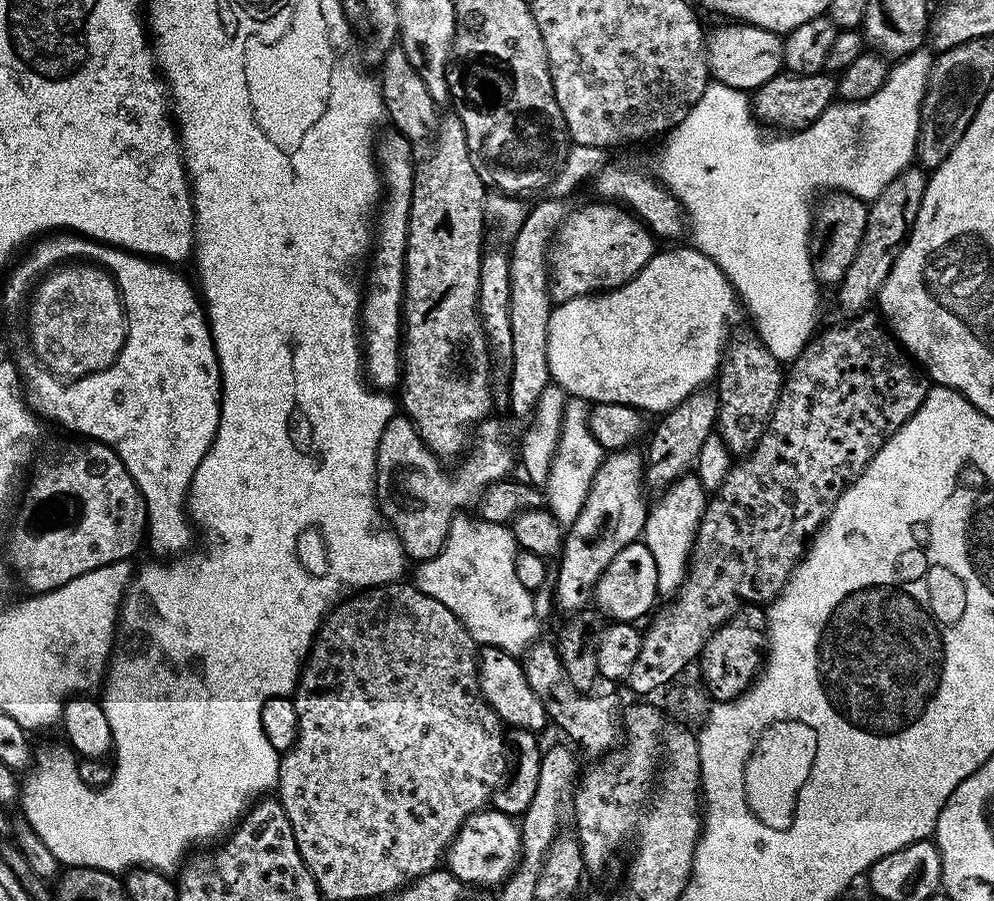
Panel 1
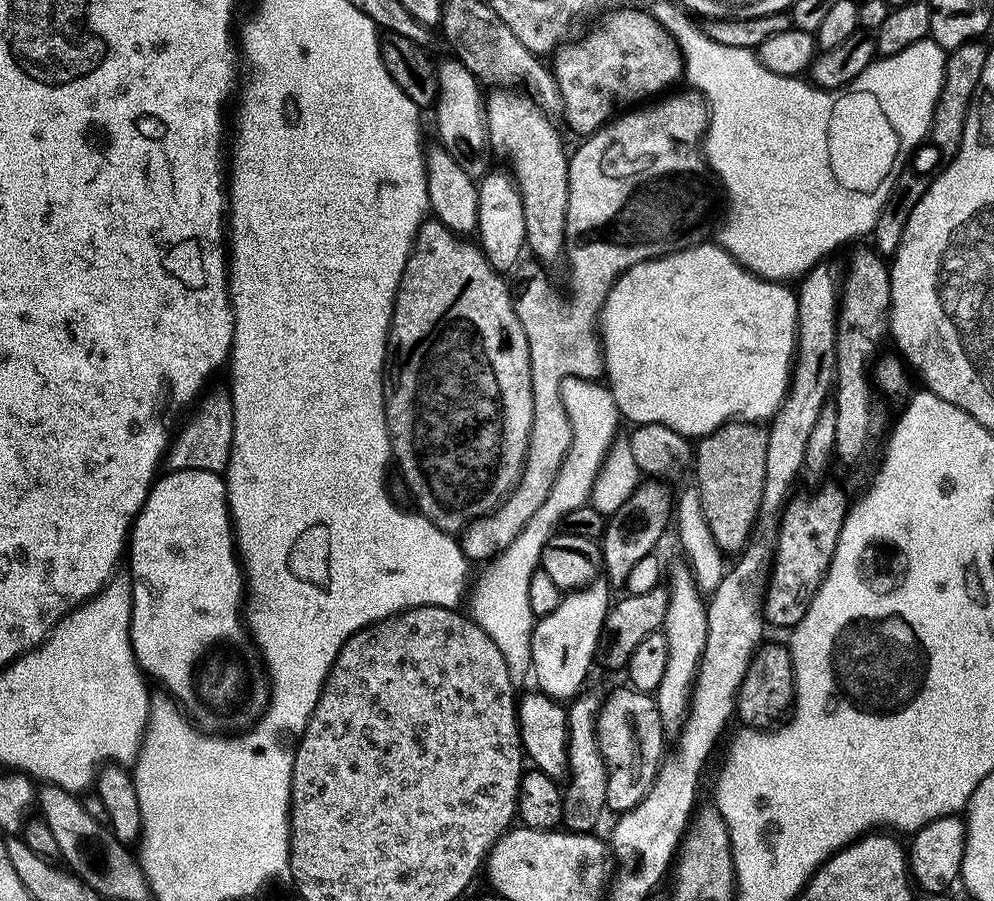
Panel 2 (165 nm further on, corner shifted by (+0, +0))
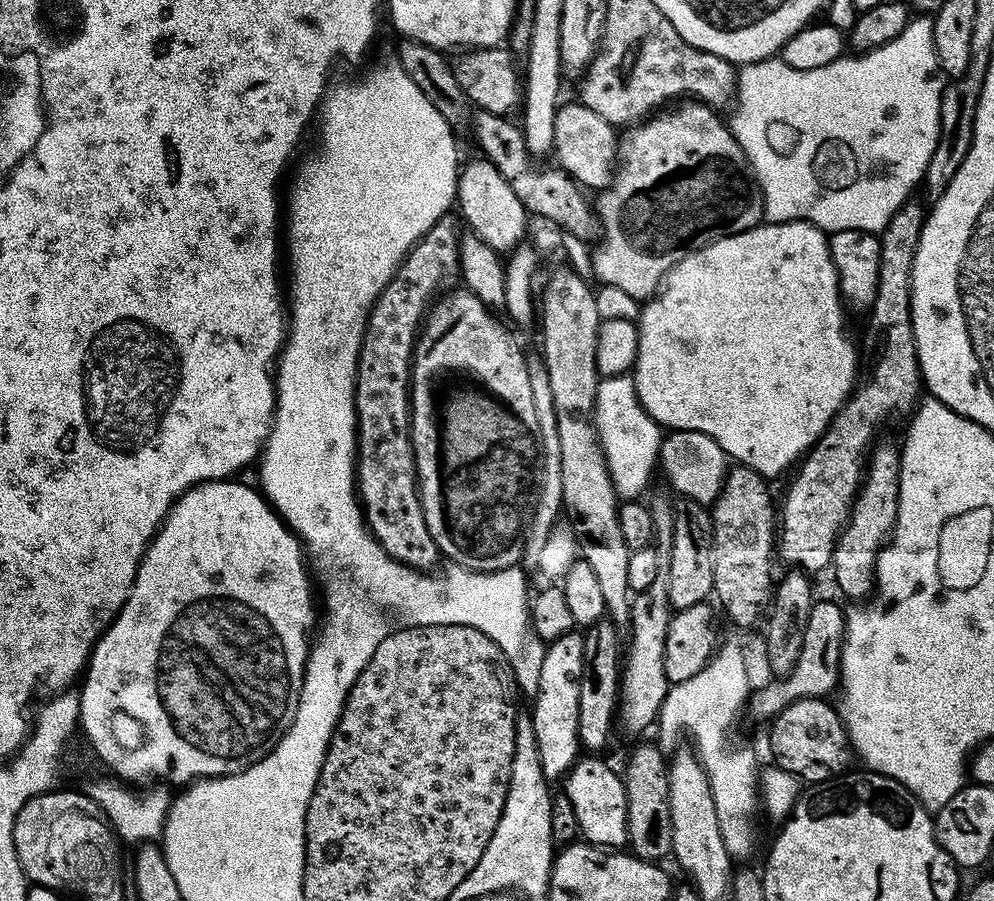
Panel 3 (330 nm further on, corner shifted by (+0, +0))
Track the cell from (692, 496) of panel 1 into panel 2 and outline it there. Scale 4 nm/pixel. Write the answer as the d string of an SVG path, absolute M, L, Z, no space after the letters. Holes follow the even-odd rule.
M680 562L672 568L672 573L667 573L666 589L668 592L668 605L666 606L666 614L662 627L663 634L666 638L666 646L668 647L668 657L666 658L665 673L662 674L661 684L655 693L656 705L660 711L661 718L664 719L665 725L676 726L683 721L687 710L688 701L692 694L692 685L696 682L696 672L700 668L700 659L702 658L702 650L706 644L706 630L708 629L708 610L706 607L705 597L699 588L696 587L696 577L693 576L691 568L687 563Z

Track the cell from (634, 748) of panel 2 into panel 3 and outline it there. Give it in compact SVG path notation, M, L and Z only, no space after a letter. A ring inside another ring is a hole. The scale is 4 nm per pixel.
M655 743L652 744L644 744L633 750L628 765L622 768L622 779L628 799L627 847L639 860L660 862L663 861L663 856L672 856L674 826L670 822L666 756Z

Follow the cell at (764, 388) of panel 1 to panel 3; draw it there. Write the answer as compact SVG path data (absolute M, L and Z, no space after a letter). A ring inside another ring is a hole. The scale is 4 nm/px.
M735 465L729 469L723 489L710 510L714 522L715 586L713 591L731 620L742 630L754 627L759 622L760 616L765 615L773 599L772 556L774 560L778 516L776 502L773 502L767 484L769 484L767 479L757 474L753 468Z

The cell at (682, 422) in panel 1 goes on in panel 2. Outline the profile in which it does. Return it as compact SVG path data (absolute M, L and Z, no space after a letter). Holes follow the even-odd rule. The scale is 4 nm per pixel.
M656 478L645 479L638 487L633 490L632 496L618 506L618 510L613 516L607 517L604 528L604 540L599 541L600 559L602 561L602 572L609 585L613 589L623 589L627 585L630 570L634 570L634 562L642 562L642 558L653 555L657 551L656 543L664 536L664 531L669 531L670 521L674 516L674 496L668 493L667 483L661 482Z

